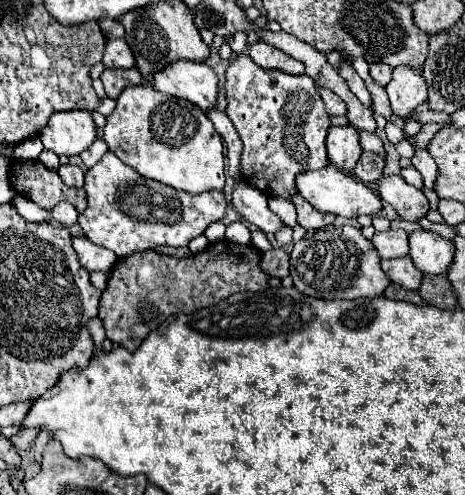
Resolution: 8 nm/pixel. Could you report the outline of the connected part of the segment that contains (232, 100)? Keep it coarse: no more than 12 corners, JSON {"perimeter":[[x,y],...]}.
{"perimeter":[[226,69],[244,181],[292,201],[328,165],[308,75]]}

